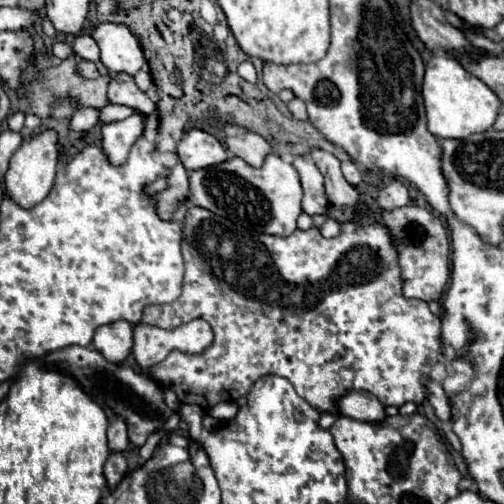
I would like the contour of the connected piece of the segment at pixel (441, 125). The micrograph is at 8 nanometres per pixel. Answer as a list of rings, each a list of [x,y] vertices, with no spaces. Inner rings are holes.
[[[433,56],[425,66],[423,100],[429,132],[437,138],[467,138],[493,126],[499,112],[499,98],[479,78],[471,76],[453,56]]]

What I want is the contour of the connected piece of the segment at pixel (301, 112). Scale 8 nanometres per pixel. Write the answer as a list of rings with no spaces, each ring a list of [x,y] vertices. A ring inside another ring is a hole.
[[[293,98],[293,100],[287,104],[287,108],[291,110],[293,118],[297,118],[297,120],[307,120],[307,110],[305,110],[305,104],[303,104],[303,100],[299,100],[299,98]]]

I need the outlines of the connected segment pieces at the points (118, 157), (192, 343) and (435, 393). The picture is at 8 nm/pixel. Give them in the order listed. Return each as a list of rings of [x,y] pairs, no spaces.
[[[135,112],[125,120],[111,122],[103,126],[103,150],[107,152],[111,164],[123,164],[129,148],[145,130],[145,116]]]
[[[201,318],[173,330],[163,330],[147,324],[133,326],[133,356],[141,368],[151,368],[153,364],[159,364],[173,350],[189,354],[200,353],[212,341],[213,330]]]
[[[429,378],[429,380],[425,382],[425,388],[427,388],[427,400],[429,400],[429,404],[433,406],[437,418],[441,418],[441,420],[449,420],[449,418],[451,418],[449,400],[447,400],[447,396],[445,396],[441,384]]]

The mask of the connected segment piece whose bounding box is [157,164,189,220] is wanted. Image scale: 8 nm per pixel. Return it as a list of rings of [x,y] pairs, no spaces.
[[[177,164],[175,168],[171,168],[167,178],[169,178],[169,188],[157,194],[157,200],[159,200],[157,208],[163,220],[171,220],[171,212],[175,212],[175,204],[187,202],[187,192],[189,192],[189,178],[183,164]]]

